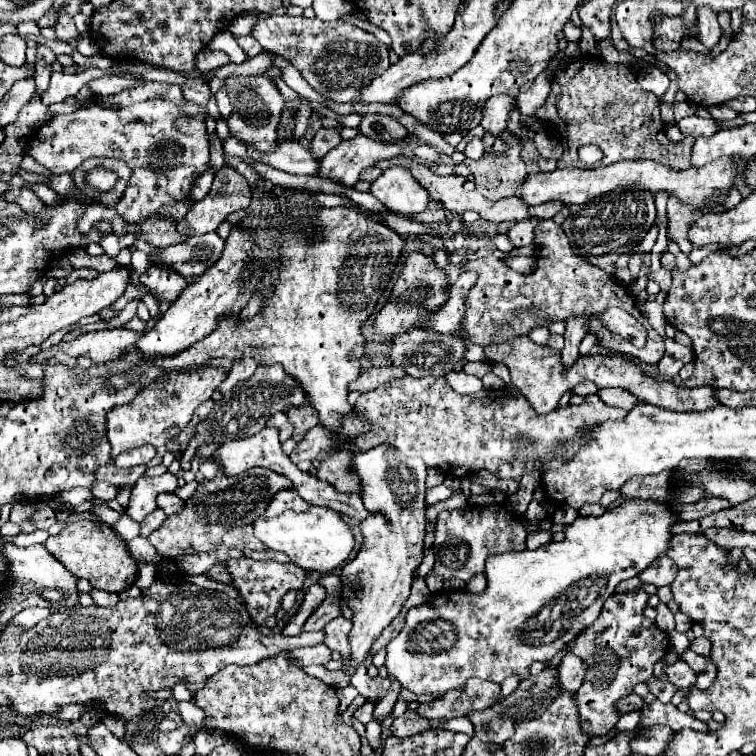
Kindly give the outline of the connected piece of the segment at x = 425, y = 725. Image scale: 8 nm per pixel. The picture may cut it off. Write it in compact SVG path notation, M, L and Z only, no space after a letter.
M408 709L404 715L396 717L390 725L390 731L396 737L408 737L408 735L420 733L422 729L430 729L430 721L422 715L418 715L416 711L412 711L412 709Z

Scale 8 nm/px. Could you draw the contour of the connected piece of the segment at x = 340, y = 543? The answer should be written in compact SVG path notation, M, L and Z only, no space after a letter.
M294 489L276 493L272 497L266 513L254 523L254 535L266 547L274 551L284 551L298 567L320 573L330 573L342 567L342 563L348 561L354 549L352 527L340 517L340 513L302 501L302 497L294 493Z

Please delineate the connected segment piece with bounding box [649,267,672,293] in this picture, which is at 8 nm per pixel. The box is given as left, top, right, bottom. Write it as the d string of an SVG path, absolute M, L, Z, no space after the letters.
M661 267L656 273L649 274L649 279L656 281L659 284L661 290L665 293L668 292L672 284L671 274L664 267Z

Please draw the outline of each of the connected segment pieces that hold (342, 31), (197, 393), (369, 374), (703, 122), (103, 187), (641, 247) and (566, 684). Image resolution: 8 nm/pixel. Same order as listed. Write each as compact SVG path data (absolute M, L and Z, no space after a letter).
M264 17L256 23L252 37L256 37L266 51L290 61L320 95L338 103L358 99L358 89L386 69L382 67L382 43L368 39L368 31L342 21L326 23L318 17Z
M196 369L194 373L186 373L186 375L170 373L170 377L152 381L146 389L142 389L142 393L138 393L138 397L134 397L134 401L130 405L114 407L108 417L108 433L106 433L108 441L112 445L112 459L106 465L102 465L100 469L96 469L96 479L108 481L110 485L116 485L116 487L128 485L128 481L130 483L136 481L136 477L140 477L142 473L138 473L138 475L134 473L132 479L128 479L128 477L124 479L124 475L130 471L118 469L114 465L114 459L122 451L128 451L128 449L144 445L144 443L150 443L156 447L156 457L152 459L152 465L162 463L162 457L168 451L166 443L170 439L174 439L188 425L196 407L214 395L216 387L226 379L226 375L228 373L218 373L218 369Z
M386 365L386 367L374 367L370 371L362 371L358 375L356 381L352 381L348 385L350 391L372 391L376 387L380 387L382 383L386 381L392 381L392 379L402 379L406 377L406 371L402 371L402 367L396 367L396 365Z
M696 115L680 119L676 125L678 125L678 129L682 131L684 137L700 137L700 135L708 137L708 135L716 133L716 123L712 119L702 119L702 117L696 117Z
M102 167L92 169L86 179L88 179L88 183L90 183L92 187L96 187L96 189L100 189L100 191L108 191L108 189L114 187L114 183L116 183L116 175L114 175L112 171L108 171L108 169L102 169Z
M654 223L652 229L648 231L646 237L644 237L644 239L642 240L642 243L636 245L634 253L643 252L645 254L648 254L656 243L657 234L658 234L658 228L656 226L656 223Z
M572 653L564 655L558 665L558 675L556 675L556 683L560 685L560 691L576 693L582 685L584 673L586 673L586 665L582 663L580 657L574 657Z

